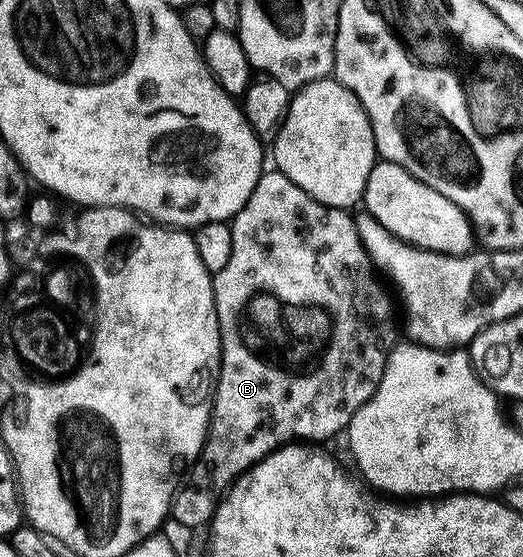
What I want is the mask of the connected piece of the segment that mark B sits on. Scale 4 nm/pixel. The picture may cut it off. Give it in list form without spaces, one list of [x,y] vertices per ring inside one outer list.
[[[268,169],[261,174],[258,185],[254,185],[254,193],[250,193],[246,205],[242,205],[242,209],[232,216],[230,226],[234,237],[234,245],[230,248],[230,261],[212,277],[214,305],[220,326],[220,373],[212,397],[212,416],[208,422],[208,436],[202,445],[200,456],[187,468],[182,485],[177,486],[176,493],[172,496],[170,517],[188,527],[203,523],[211,524],[212,515],[216,512],[220,500],[223,499],[224,492],[235,483],[239,475],[249,471],[255,463],[266,458],[271,451],[276,451],[279,447],[291,444],[293,441],[320,441],[316,439],[328,439],[339,431],[341,434],[357,409],[366,405],[366,401],[370,401],[370,397],[378,389],[382,381],[382,373],[386,369],[388,355],[398,342],[397,304],[394,299],[392,304],[392,299],[388,296],[389,288],[387,286],[384,288],[380,284],[381,276],[373,266],[368,251],[362,245],[355,218],[347,210],[322,205],[314,197],[307,195],[298,185],[294,185],[290,177],[286,177],[281,171]]]

